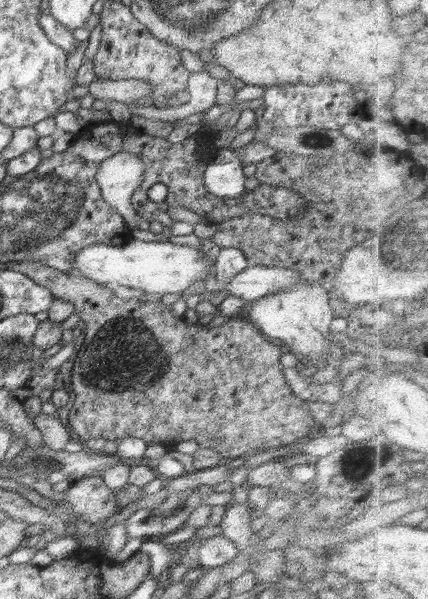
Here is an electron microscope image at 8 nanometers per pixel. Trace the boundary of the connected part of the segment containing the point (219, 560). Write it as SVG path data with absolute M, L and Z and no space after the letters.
M219 534L208 540L203 540L198 546L195 557L200 561L203 569L219 568L233 562L238 556L238 547L235 542Z

